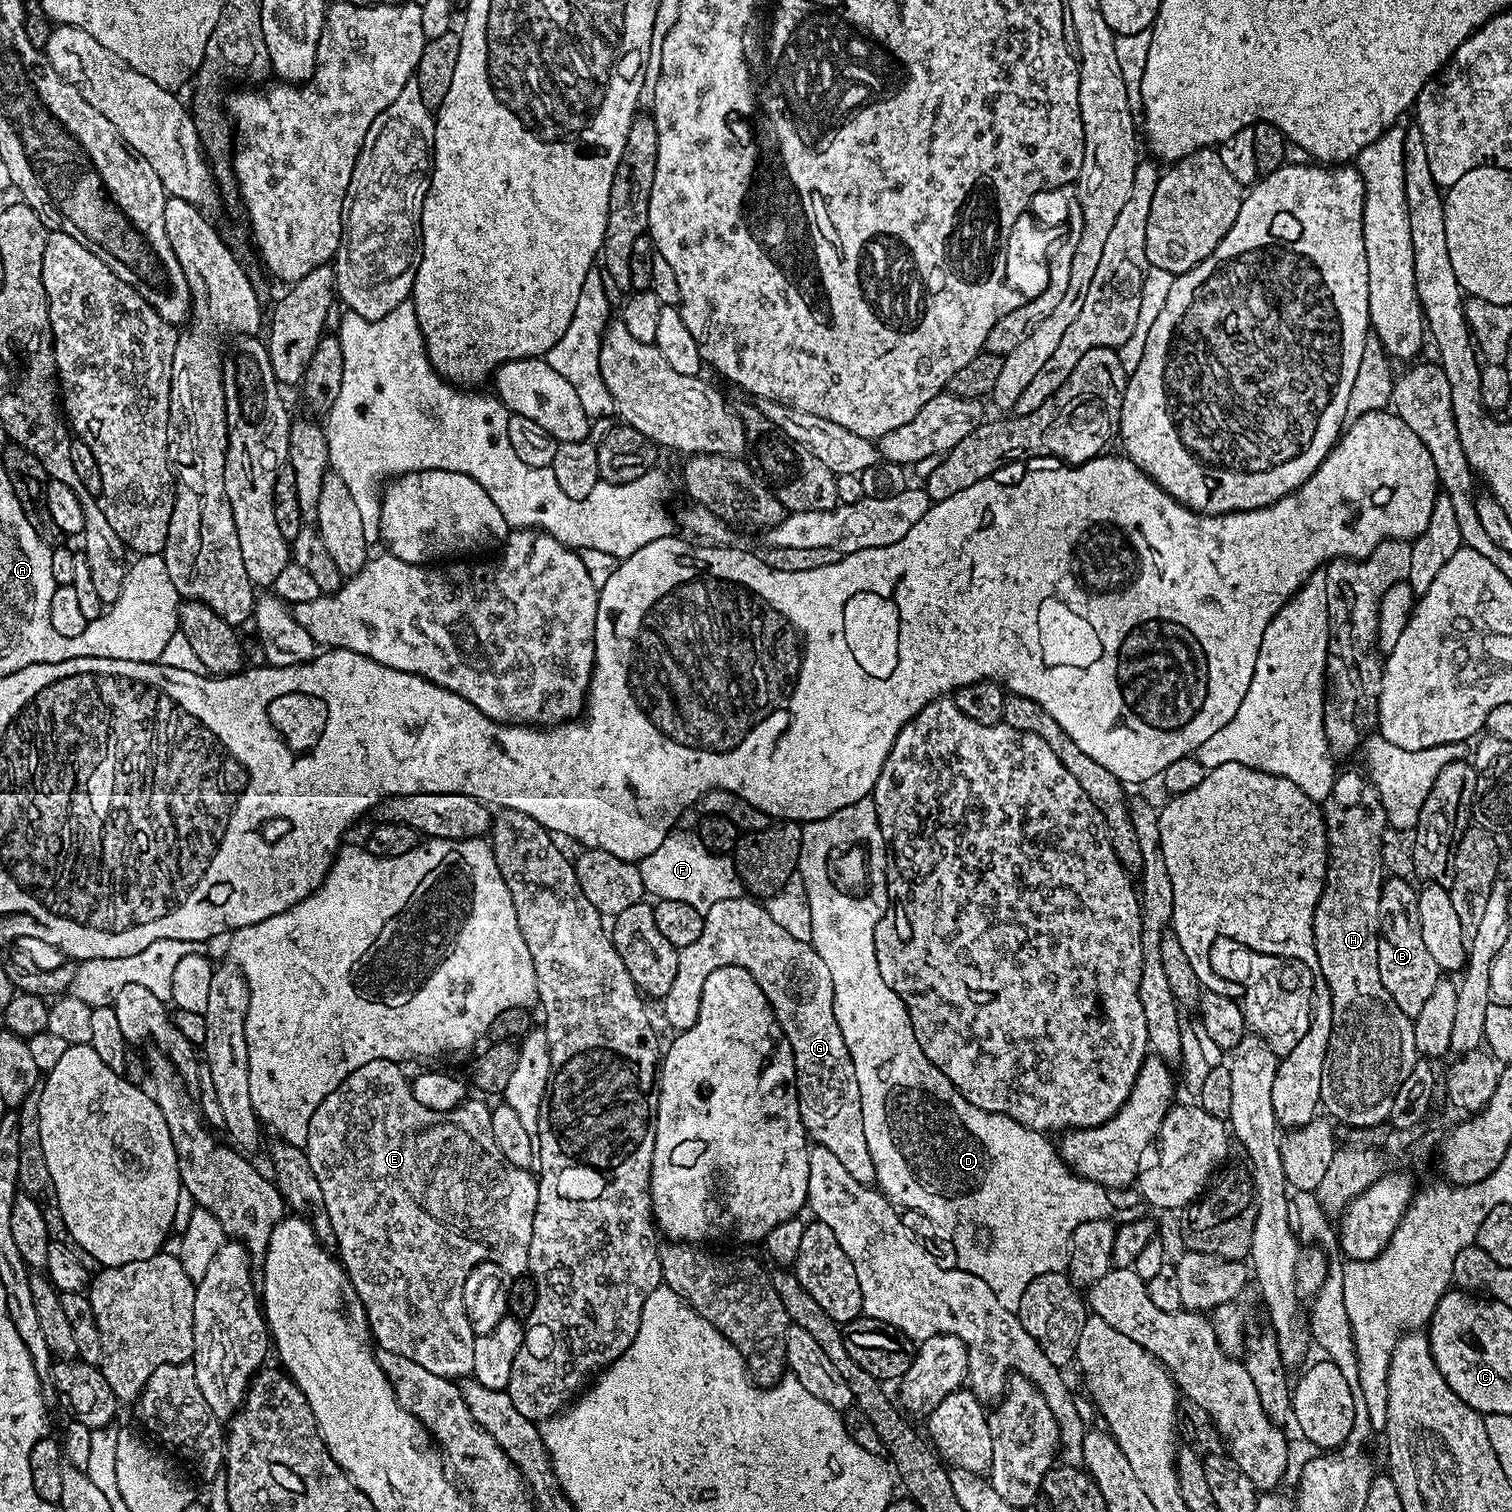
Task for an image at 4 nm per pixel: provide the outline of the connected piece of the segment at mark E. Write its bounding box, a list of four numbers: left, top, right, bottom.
[306,1060,538,1378]

